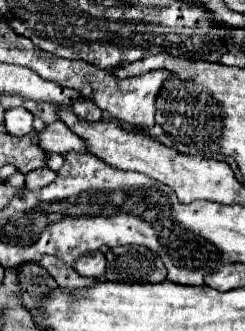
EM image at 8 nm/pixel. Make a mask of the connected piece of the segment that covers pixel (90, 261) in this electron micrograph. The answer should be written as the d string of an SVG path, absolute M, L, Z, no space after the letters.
M90 252L90 254L84 254L82 258L78 258L72 268L80 274L80 276L88 276L88 278L100 278L106 270L106 264L104 264L104 254L102 252Z

